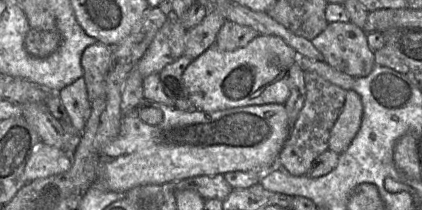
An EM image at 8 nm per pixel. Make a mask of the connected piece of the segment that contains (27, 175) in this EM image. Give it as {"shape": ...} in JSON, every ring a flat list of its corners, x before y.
{"shape":[[39,140,24,168,24,181,29,183,38,178,67,173,73,159,74,154,69,157,63,150]]}

